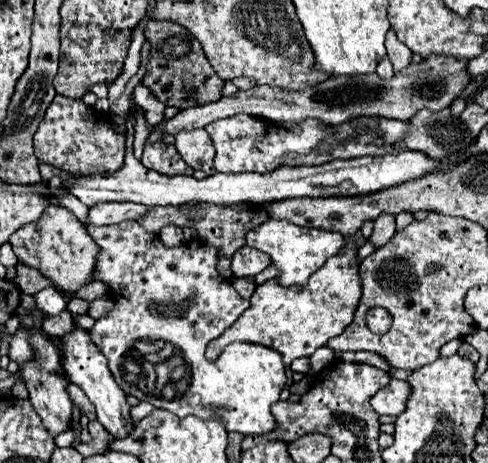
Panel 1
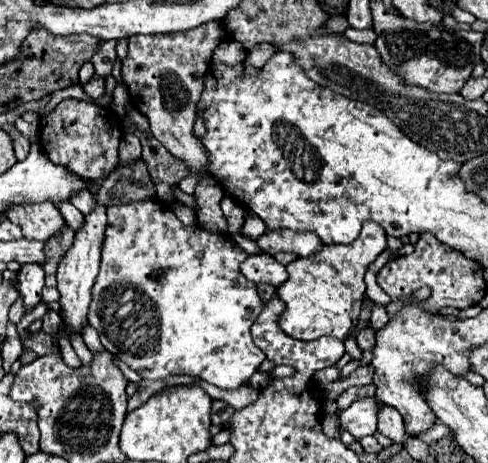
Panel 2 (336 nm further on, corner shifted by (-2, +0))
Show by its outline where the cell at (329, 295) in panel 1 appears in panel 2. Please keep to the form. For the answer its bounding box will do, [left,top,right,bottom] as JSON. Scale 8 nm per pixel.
[277,221,387,341]

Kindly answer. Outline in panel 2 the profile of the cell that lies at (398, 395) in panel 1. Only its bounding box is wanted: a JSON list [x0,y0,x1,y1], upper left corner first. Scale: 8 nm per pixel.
[377,405,409,443]

